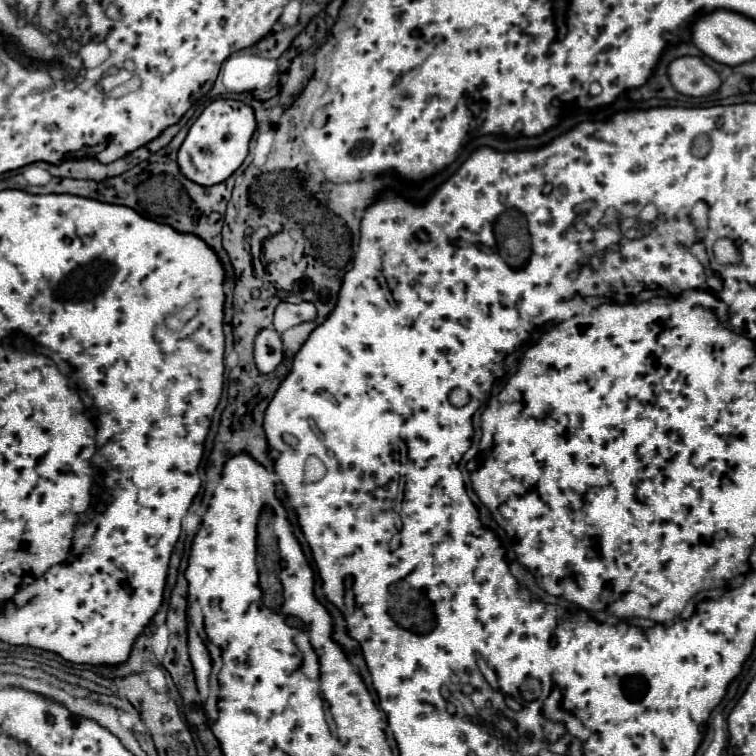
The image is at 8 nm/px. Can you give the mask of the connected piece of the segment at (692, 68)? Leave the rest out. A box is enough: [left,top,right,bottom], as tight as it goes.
[667,55,721,97]

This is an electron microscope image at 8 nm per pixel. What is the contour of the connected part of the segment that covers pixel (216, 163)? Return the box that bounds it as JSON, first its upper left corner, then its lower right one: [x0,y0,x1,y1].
[179,99,257,187]

